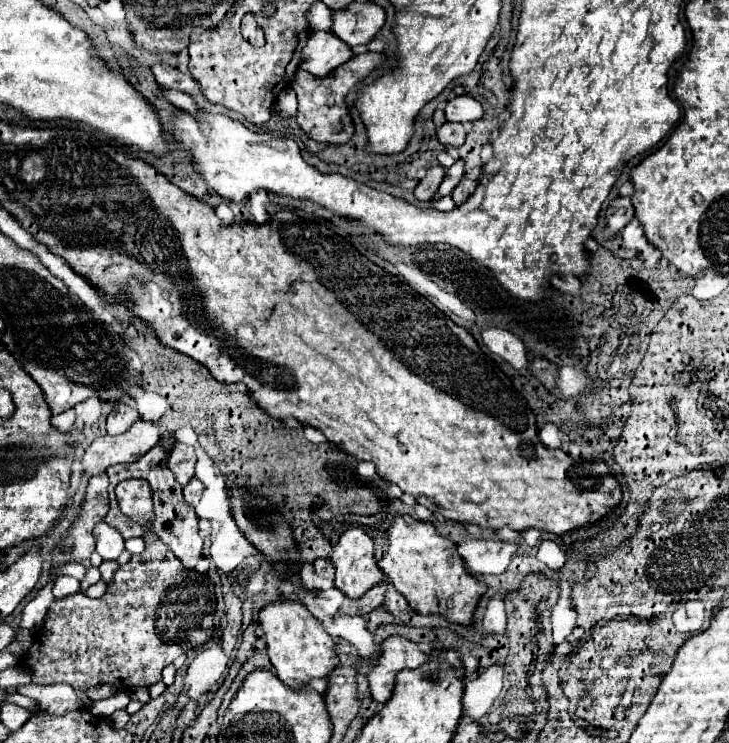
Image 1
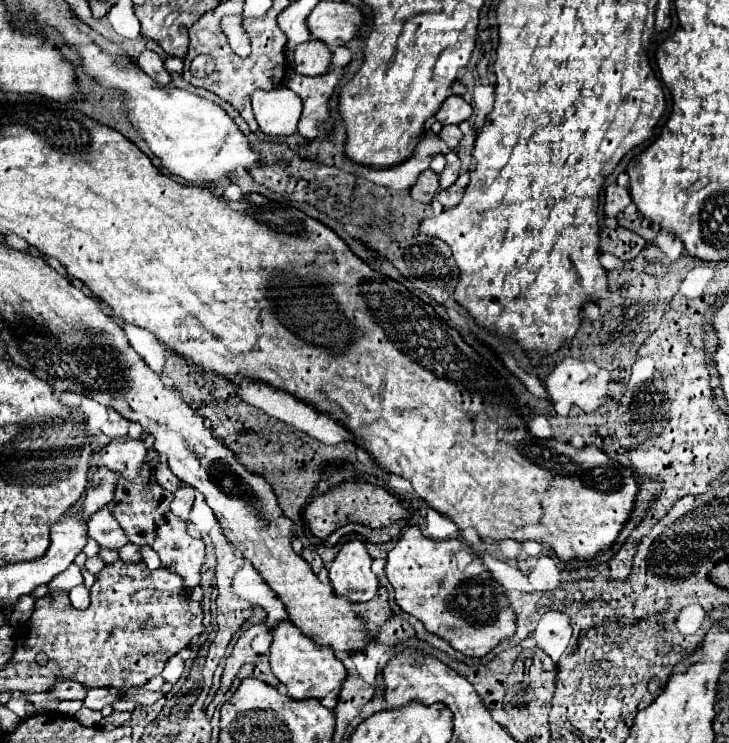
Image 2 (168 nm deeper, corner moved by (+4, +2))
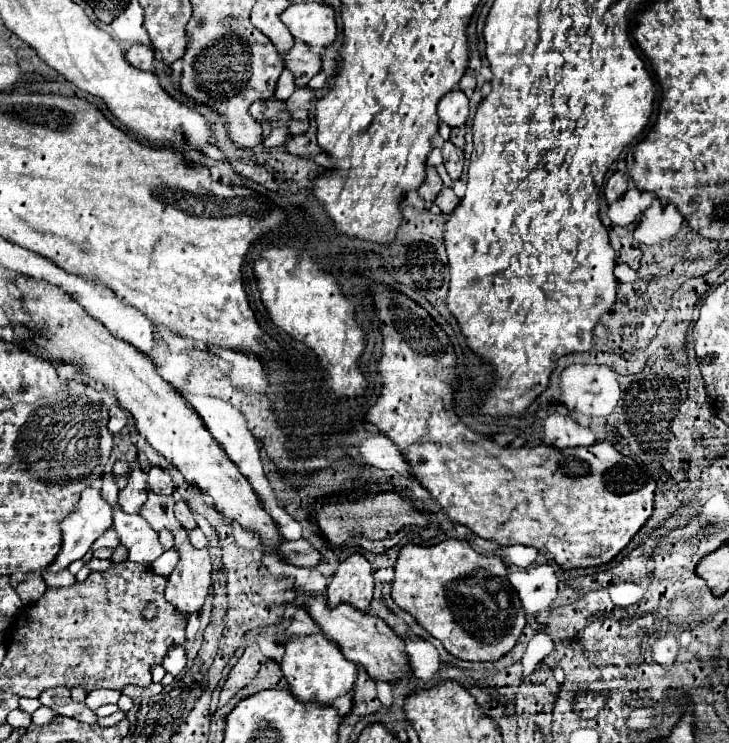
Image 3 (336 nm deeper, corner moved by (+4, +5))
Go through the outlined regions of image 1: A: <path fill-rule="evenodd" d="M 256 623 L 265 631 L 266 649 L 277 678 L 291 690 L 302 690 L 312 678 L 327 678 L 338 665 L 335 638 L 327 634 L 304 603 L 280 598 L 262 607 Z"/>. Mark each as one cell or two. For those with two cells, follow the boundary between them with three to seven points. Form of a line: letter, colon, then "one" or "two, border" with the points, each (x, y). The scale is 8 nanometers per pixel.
A: one

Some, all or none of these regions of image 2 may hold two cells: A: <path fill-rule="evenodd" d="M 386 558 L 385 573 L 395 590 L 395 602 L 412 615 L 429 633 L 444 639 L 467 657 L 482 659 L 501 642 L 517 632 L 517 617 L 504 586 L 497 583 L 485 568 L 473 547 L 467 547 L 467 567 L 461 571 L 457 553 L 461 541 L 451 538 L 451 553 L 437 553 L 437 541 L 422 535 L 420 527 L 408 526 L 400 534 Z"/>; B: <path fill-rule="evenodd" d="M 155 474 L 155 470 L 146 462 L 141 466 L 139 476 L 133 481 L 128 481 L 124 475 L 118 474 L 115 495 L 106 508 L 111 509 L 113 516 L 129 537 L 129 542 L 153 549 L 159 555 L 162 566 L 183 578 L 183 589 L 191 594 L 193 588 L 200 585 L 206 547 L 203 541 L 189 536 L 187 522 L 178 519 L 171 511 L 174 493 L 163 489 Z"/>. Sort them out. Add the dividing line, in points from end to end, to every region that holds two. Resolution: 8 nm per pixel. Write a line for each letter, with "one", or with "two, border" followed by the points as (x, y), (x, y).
A: one
B: one

